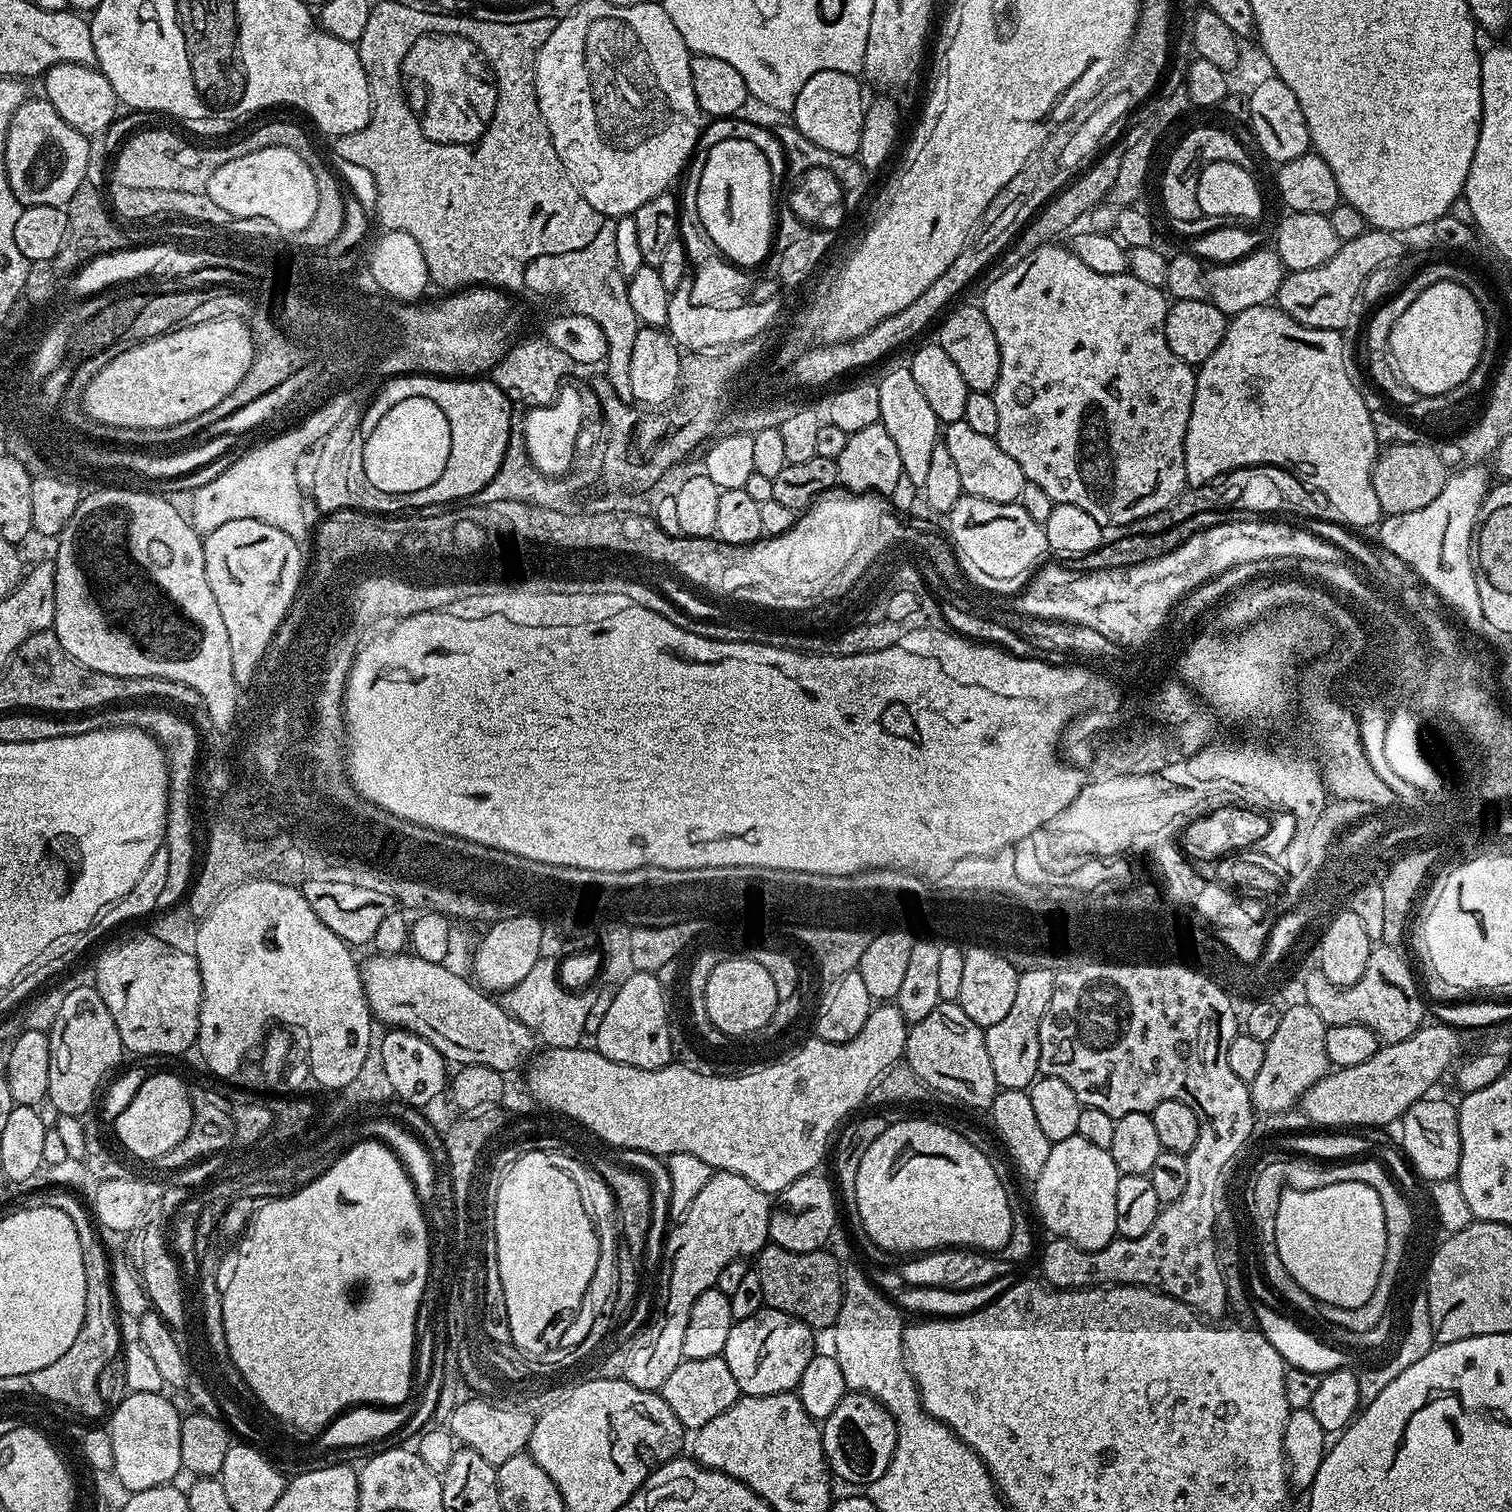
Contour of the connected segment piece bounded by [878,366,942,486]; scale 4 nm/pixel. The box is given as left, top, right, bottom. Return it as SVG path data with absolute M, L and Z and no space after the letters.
M911 367L892 368L884 377L879 377L878 383L878 398L882 405L880 423L883 424L886 434L894 438L894 446L898 446L898 458L902 458L904 475L910 478L912 484L922 486L926 482L930 454L934 454L934 446L938 443L942 425L936 419L934 410L930 410L922 390L918 390L918 382L914 382Z

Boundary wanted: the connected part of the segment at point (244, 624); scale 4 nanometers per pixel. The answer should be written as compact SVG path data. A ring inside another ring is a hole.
M231 519L203 537L206 578L230 637L237 685L255 681L265 654L285 618L306 566L299 541L258 519Z

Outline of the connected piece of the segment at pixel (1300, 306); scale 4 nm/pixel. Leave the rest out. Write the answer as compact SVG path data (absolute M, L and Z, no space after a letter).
M1365 230L1357 237L1343 241L1330 262L1322 262L1322 266L1314 266L1314 270L1288 272L1278 290L1275 303L1286 314L1290 314L1290 318L1311 328L1344 330L1352 316L1356 299L1361 299L1361 288L1368 276L1374 273L1375 267L1383 259L1403 257L1405 252L1405 246L1393 233Z

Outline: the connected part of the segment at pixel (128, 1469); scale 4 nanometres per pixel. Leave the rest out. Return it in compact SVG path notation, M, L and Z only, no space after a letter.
M128 1392L125 1400L117 1406L112 1412L112 1424L110 1423L110 1431L112 1433L112 1441L114 1442L114 1476L120 1479L120 1484L125 1488L125 1493L131 1494L141 1492L142 1490L150 1490L154 1486L162 1486L163 1484L172 1484L176 1475L181 1475L180 1466L180 1421L181 1413L176 1413L176 1408L167 1400L167 1395L158 1392Z

